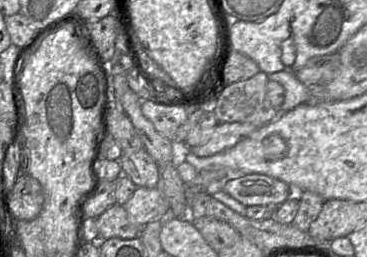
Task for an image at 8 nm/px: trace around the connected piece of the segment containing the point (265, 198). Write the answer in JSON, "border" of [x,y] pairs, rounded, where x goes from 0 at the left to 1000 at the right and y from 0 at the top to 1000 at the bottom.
{"border":[[[670,677],[624,693],[605,735],[668,802],[760,802],[812,751],[785,712],[719,677]]]}

